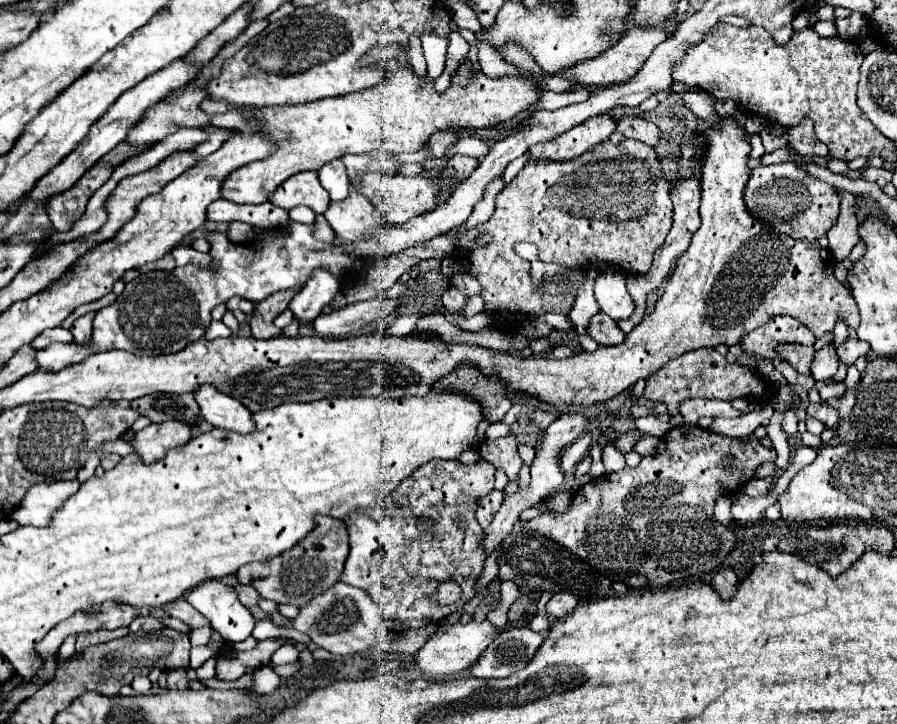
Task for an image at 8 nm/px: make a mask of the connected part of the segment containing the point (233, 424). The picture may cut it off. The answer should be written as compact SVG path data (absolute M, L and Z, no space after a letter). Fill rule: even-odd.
M204 385L196 393L196 401L202 409L202 417L220 429L230 429L238 433L254 431L252 411L246 409L238 399L232 399L226 393L220 393L216 387Z

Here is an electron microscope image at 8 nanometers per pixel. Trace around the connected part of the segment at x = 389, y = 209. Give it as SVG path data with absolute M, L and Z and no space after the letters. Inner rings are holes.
M366 173L366 175L362 175L362 179L358 179L356 185L350 185L350 189L368 197L376 205L376 209L382 211L388 217L390 223L398 223L398 221L408 221L410 217L432 211L437 207L440 179L438 177L424 177L426 176L396 175L396 177L384 177L384 175L378 175L378 173ZM402 183L404 183L404 191L402 191Z

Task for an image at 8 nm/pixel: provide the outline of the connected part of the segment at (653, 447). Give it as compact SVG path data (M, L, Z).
M647 435L644 436L634 447L634 450L639 453L642 457L651 456L656 454L657 446L660 439Z

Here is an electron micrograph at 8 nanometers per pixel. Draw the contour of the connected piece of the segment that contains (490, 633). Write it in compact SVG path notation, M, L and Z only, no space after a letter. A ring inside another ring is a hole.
M522 617L514 623L506 623L504 627L496 627L492 625L488 619L484 621L470 621L470 623L452 623L452 625L440 625L438 627L438 633L418 651L416 655L416 665L418 665L418 671L424 675L424 677L432 677L432 679L444 679L448 675L456 675L456 673L462 673L466 669L470 669L476 659L482 655L482 651L506 629L510 627L528 627L528 619Z

